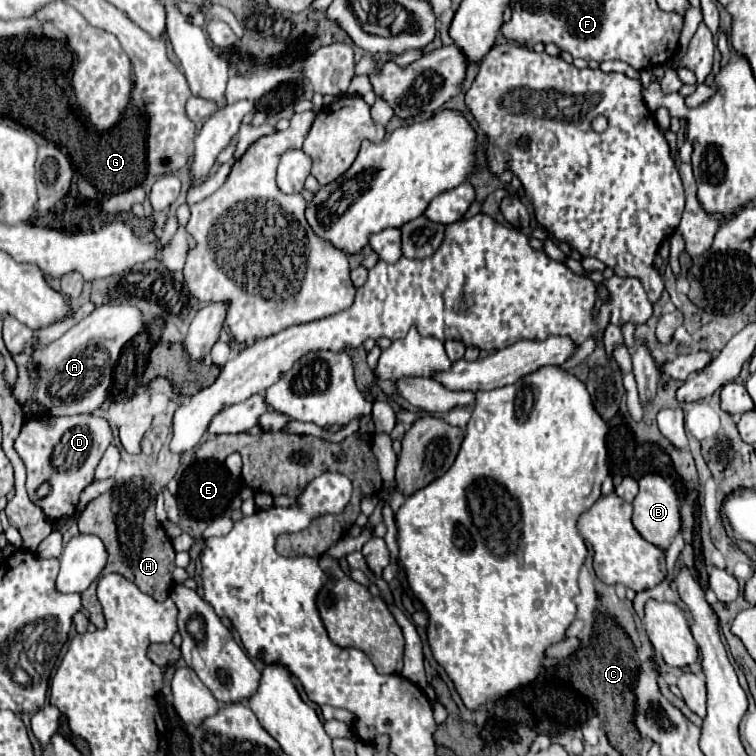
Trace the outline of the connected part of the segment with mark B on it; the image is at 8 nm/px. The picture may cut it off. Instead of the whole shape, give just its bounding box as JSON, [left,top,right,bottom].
[633,475,681,551]

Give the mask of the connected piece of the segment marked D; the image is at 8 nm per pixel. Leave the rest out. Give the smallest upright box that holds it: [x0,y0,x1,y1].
[15,415,113,519]

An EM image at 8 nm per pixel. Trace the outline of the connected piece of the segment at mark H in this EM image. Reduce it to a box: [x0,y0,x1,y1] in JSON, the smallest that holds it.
[79,481,175,601]

